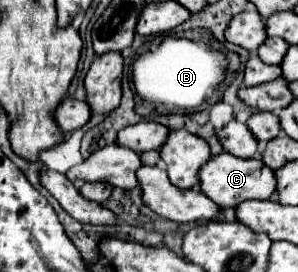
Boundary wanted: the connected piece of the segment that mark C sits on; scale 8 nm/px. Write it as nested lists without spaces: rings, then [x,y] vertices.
[[[222,152],[214,158],[210,158],[210,162],[206,162],[206,166],[202,166],[200,170],[200,190],[204,194],[208,194],[218,206],[228,208],[228,206],[238,206],[244,200],[254,200],[254,198],[272,198],[278,190],[276,186],[276,172],[270,170],[262,160],[258,158],[238,158],[234,154]]]

